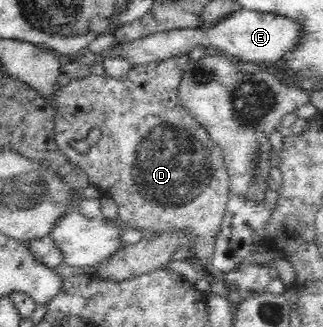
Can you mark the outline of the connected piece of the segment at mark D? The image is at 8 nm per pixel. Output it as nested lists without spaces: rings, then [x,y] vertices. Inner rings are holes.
[[[181,54],[178,56],[171,56],[162,60],[148,61],[141,64],[133,66],[129,73],[125,77],[111,77],[107,73],[103,75],[89,74],[87,77],[79,80],[71,80],[69,85],[65,87],[60,87],[55,91],[55,95],[52,97],[52,103],[54,104],[54,137],[56,138],[57,145],[62,153],[67,156],[70,160],[73,160],[75,164],[79,164],[83,171],[88,175],[88,182],[91,187],[97,188],[103,196],[113,198],[118,205],[118,219],[117,222],[123,226],[138,229],[147,234],[170,232],[171,230],[178,230],[179,228],[185,228],[189,232],[193,232],[197,239],[193,249],[191,249],[192,258],[191,261],[194,262],[198,268],[201,265],[207,265],[209,263],[208,258],[212,257],[215,247],[214,237],[219,231],[222,224],[222,219],[226,210],[226,205],[229,199],[230,193],[230,175],[225,169],[223,150],[221,146],[211,139],[210,133],[180,104],[178,93],[179,85],[182,80],[182,75],[185,69],[187,69],[190,57],[188,54]],[[91,129],[99,129],[101,132],[101,137],[91,146],[86,153],[81,153],[75,149],[75,143],[77,141],[83,141],[87,139],[87,135],[91,133]]]

